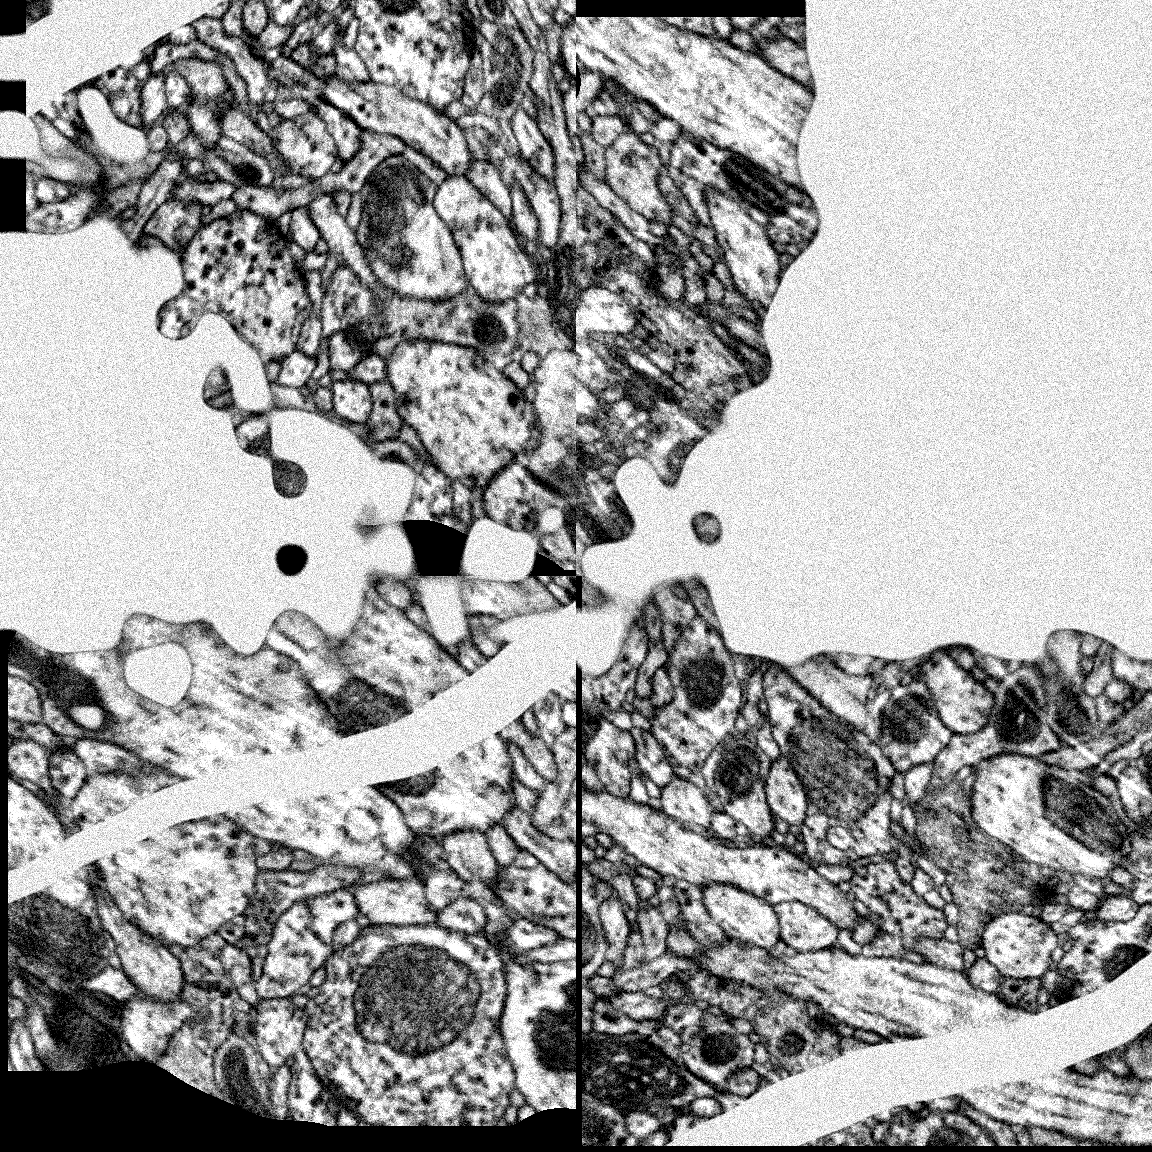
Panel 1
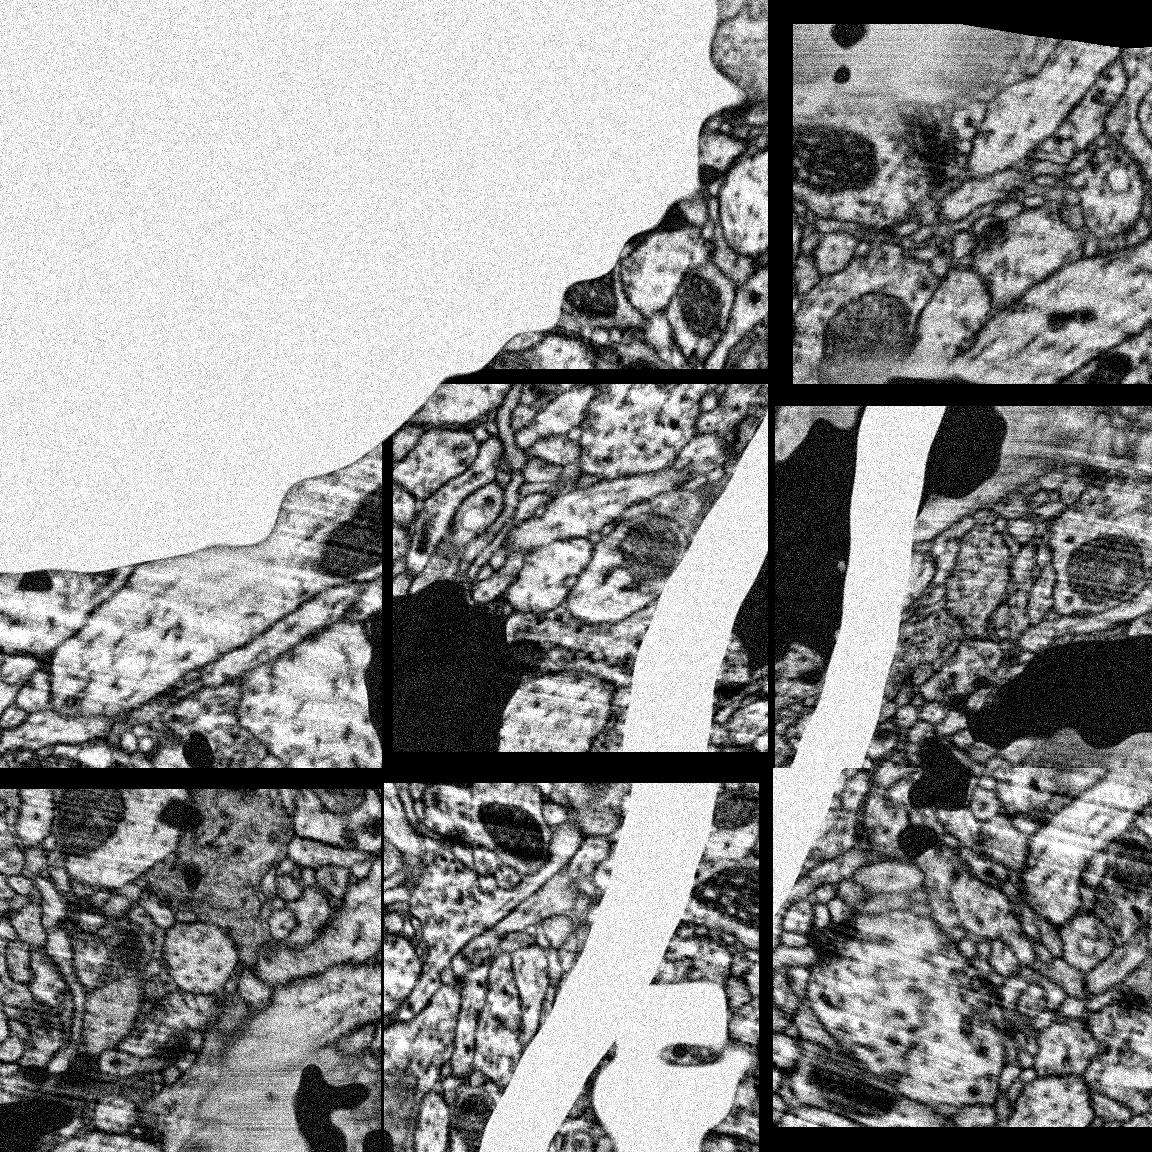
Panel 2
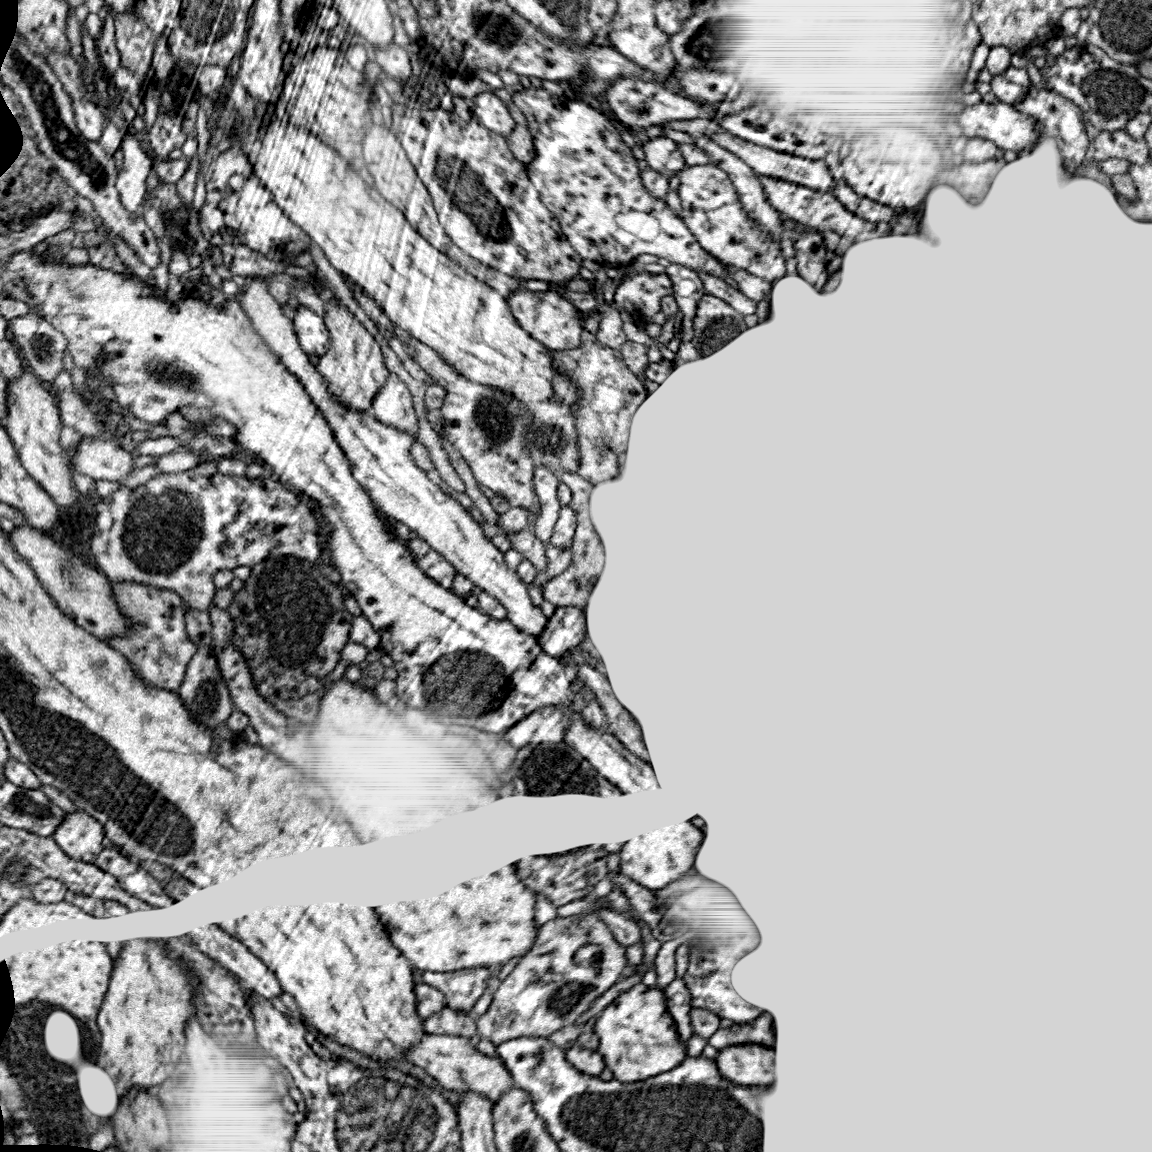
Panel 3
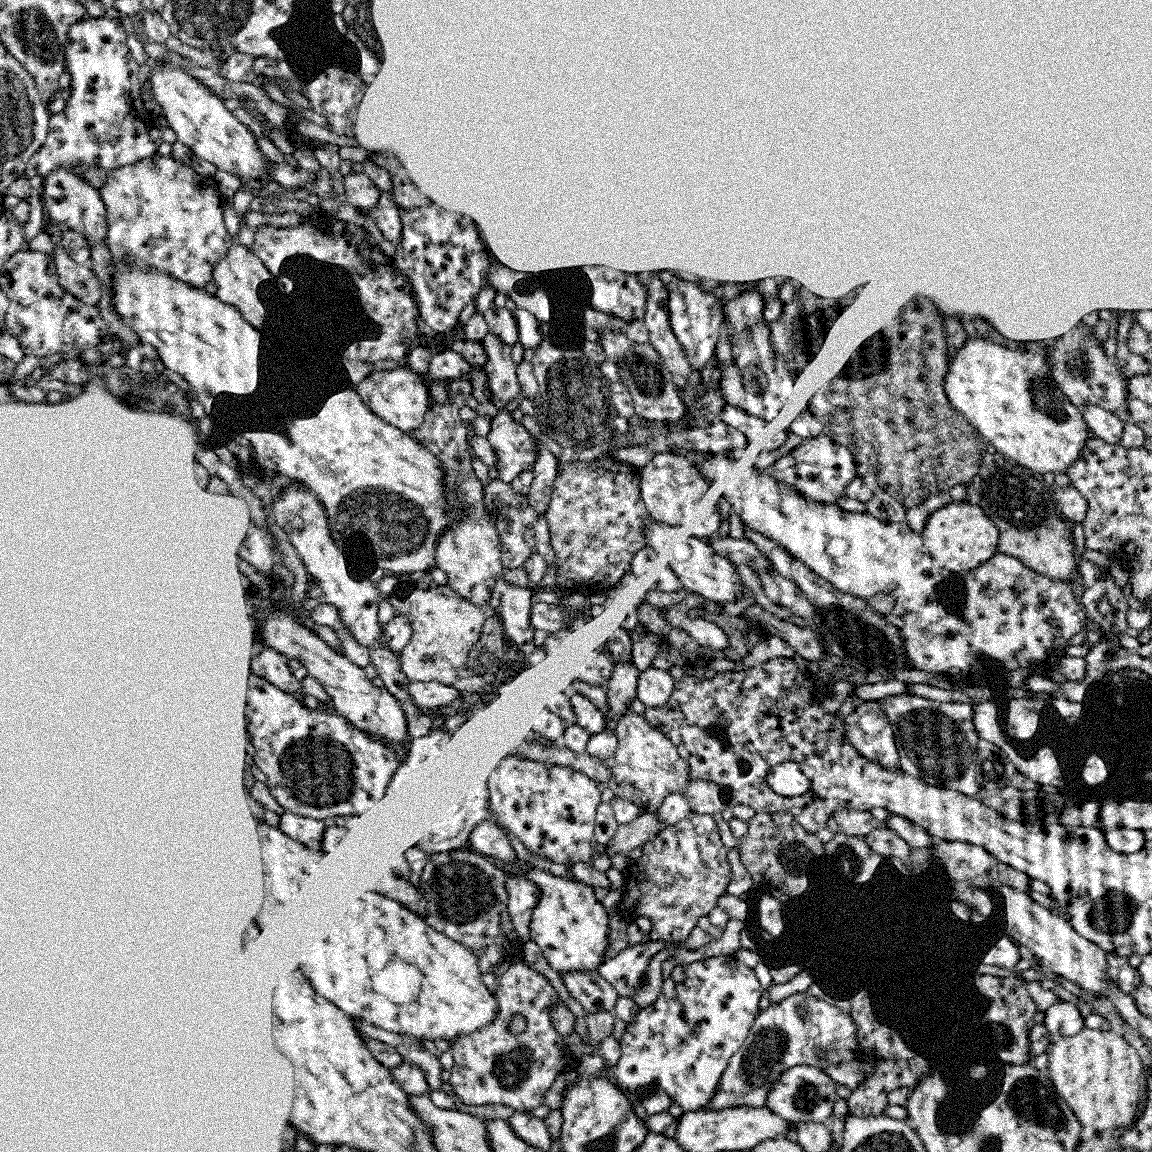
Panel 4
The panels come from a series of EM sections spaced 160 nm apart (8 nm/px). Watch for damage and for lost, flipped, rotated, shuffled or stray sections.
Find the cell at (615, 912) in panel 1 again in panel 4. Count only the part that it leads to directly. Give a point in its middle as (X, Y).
(512, 603)

